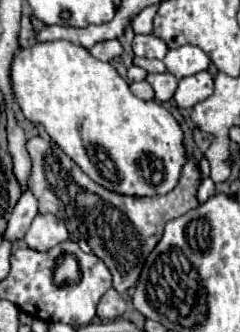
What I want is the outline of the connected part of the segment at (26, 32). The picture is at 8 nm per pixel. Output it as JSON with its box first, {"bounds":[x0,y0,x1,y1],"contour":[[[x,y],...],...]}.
{"bounds":[19,16,35,44],"contour":[[[23,16],[21,18],[21,30],[19,30],[19,42],[21,44],[27,44],[27,42],[31,42],[35,38],[35,30],[33,30],[33,26],[31,26],[31,20],[29,20],[29,16]]]}

